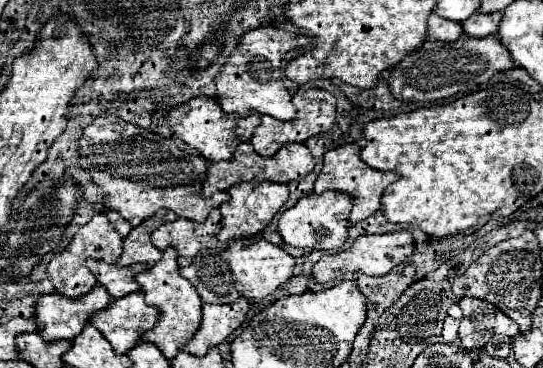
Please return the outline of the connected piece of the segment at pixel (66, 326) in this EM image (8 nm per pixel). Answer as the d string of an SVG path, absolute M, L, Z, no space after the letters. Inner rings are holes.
M96 286L76 300L62 294L40 296L36 304L36 322L42 324L40 336L46 342L74 340L74 336L78 336L78 332L88 324L90 316L108 308L110 302L112 298L102 286Z

